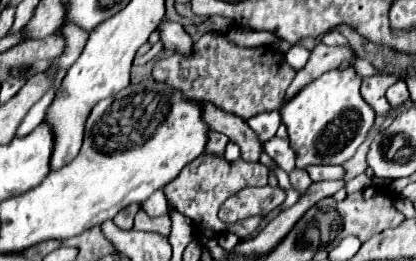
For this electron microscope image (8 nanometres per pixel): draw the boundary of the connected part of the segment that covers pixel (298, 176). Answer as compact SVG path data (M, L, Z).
M293 170L293 172L289 174L289 180L291 180L291 186L293 186L297 192L301 192L301 194L311 186L311 178L309 178L309 174L307 174L305 170Z

